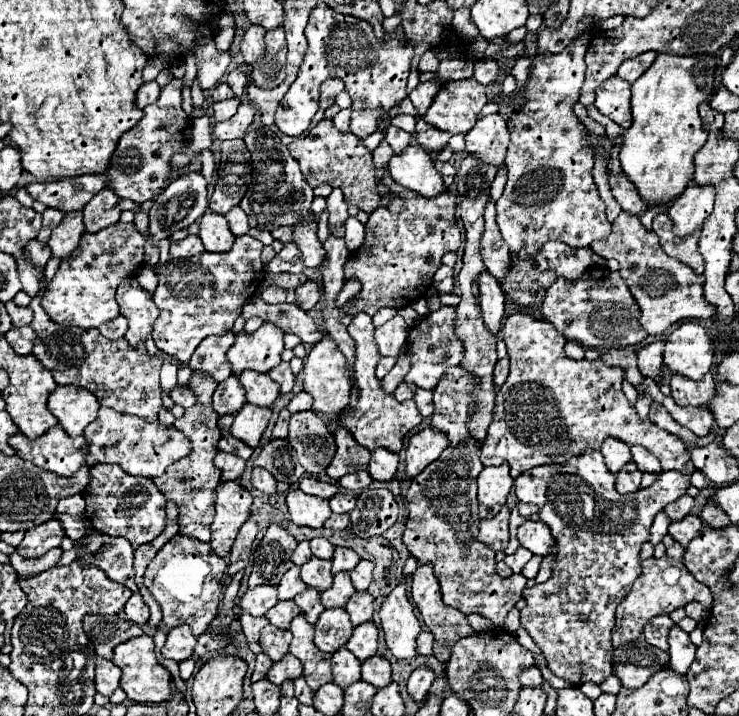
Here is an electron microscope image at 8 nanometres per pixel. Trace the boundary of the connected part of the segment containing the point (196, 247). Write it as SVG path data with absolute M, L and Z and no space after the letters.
M188 235L186 239L174 241L170 245L170 257L174 257L174 259L176 257L194 257L200 253L204 253L204 245L198 235Z

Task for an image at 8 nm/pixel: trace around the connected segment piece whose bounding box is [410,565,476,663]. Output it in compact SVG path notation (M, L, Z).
M420 565L414 575L412 575L412 589L410 589L410 595L412 595L412 601L416 603L420 615L422 615L422 621L424 625L428 627L428 631L434 635L434 657L442 663L448 661L450 657L450 651L454 647L454 643L462 637L468 637L468 635L474 635L476 631L468 625L466 617L454 609L454 607L448 607L444 605L442 601L442 595L440 595L440 585L438 585L438 579L434 577L432 573L432 567L430 565Z

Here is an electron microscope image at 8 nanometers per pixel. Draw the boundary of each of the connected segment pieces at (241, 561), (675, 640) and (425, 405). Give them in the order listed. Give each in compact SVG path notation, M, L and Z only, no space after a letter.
M250 517L242 525L242 531L238 533L238 537L232 545L232 551L228 557L228 577L234 577L234 573L238 573L240 569L244 569L250 563L250 547L252 547L252 541L256 539L256 533L258 533L258 525Z
M674 627L670 631L668 645L670 645L668 653L670 653L670 665L672 665L672 669L678 675L686 675L686 671L690 669L690 663L694 661L696 647L692 645L692 641L688 639L688 635L680 627Z
M418 389L416 395L414 395L414 401L416 401L416 405L418 405L418 411L420 411L424 417L430 417L430 415L432 415L432 391Z

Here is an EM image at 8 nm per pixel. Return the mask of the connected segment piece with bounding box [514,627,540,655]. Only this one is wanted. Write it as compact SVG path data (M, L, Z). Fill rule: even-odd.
M522 627L516 631L514 637L516 637L516 641L518 641L520 645L524 645L528 651L532 651L532 655L540 655L540 649L536 647L536 643L532 643L532 637L530 637Z

